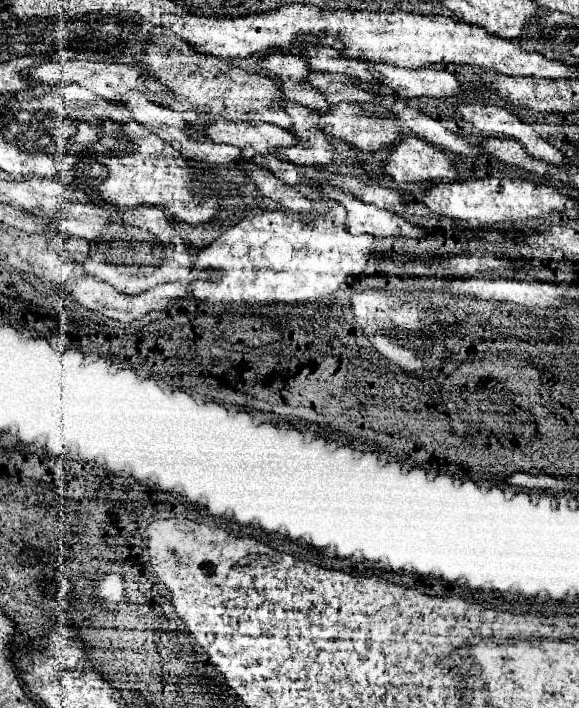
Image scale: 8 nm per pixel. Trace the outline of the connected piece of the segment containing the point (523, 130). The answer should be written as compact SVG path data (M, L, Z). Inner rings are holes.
M462 103L458 107L460 115L470 121L476 129L480 129L484 135L498 135L498 137L516 137L516 139L526 139L528 137L528 127L524 121L520 121L516 115L510 111L496 107L496 105L472 105L472 103Z

